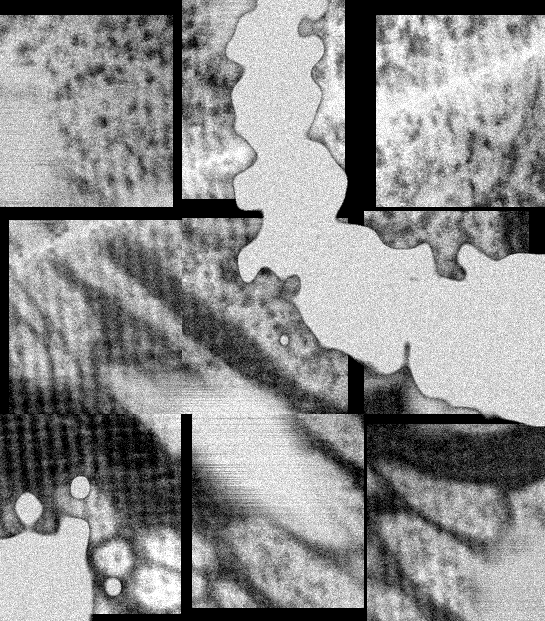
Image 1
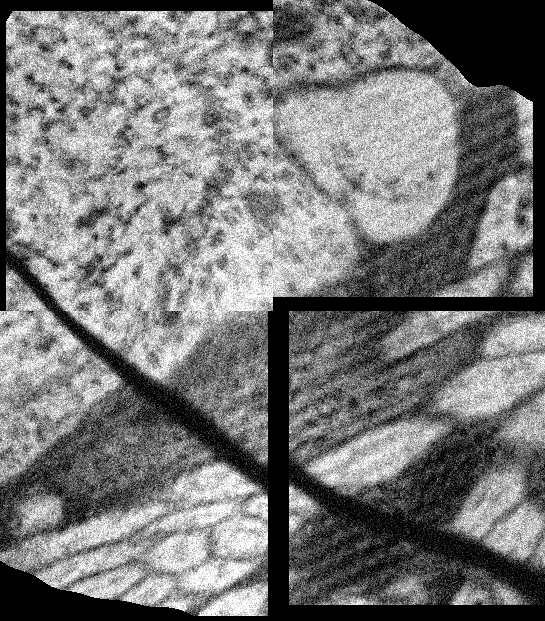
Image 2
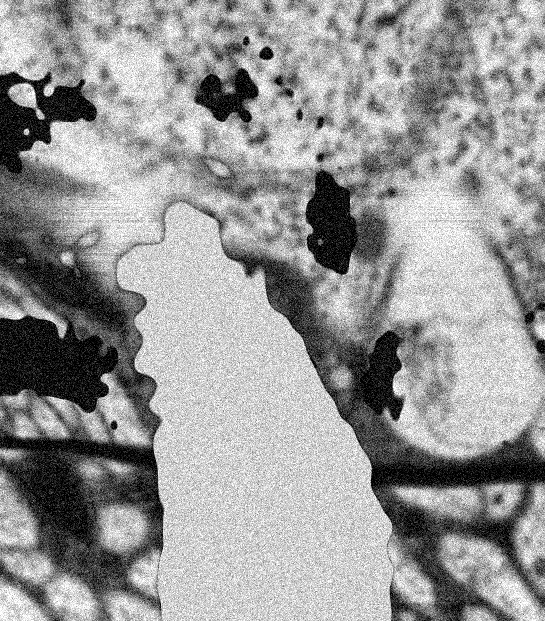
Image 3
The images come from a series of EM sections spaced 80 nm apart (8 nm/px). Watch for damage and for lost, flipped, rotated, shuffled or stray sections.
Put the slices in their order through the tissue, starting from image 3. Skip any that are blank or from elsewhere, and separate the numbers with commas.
3, 2, 1

